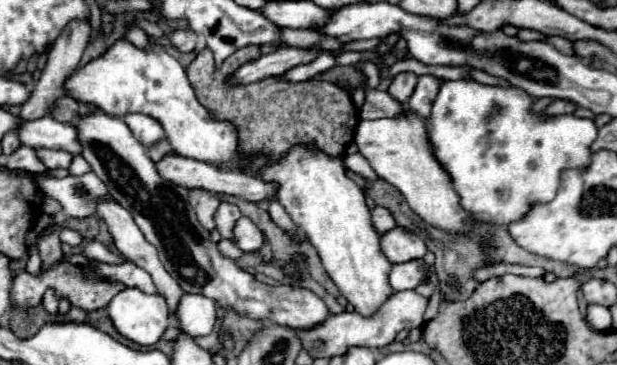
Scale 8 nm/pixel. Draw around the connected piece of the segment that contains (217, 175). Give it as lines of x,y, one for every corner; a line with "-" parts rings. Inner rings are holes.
167,155
163,161
157,163
157,169
161,173
163,179
175,183
175,185
183,185
187,189
205,189
209,193
223,193
223,195
237,195
243,197
245,201
251,203
259,203
265,199
273,199
279,185
275,185
275,181
263,181
263,177
247,173
247,171
239,171
239,169
223,169
205,161
197,161
197,159
187,159
181,155

